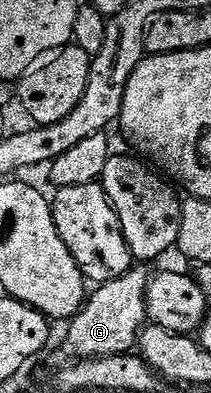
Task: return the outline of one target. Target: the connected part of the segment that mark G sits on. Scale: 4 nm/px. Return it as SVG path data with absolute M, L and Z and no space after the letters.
M131 267L120 279L103 281L89 294L86 304L75 317L70 318L66 329L66 342L62 349L70 359L97 359L130 353L137 346L142 330L148 324L146 292L150 286L151 270Z

